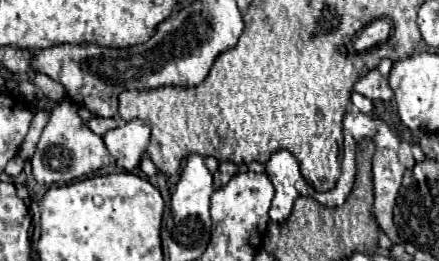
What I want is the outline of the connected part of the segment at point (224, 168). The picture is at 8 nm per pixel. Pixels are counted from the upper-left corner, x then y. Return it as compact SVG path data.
M221 161L219 163L219 173L221 173L221 183L225 185L237 173L237 165L231 163L231 161Z

